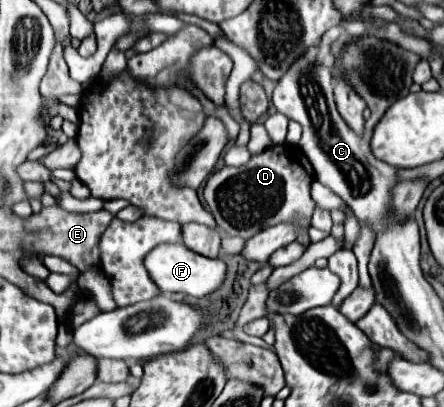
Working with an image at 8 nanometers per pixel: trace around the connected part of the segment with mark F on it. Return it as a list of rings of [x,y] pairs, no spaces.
[[[184,244],[176,246],[156,246],[152,254],[148,254],[146,262],[148,272],[152,274],[152,280],[160,286],[162,292],[182,292],[192,298],[204,298],[216,292],[224,280],[226,280],[226,264],[222,260],[206,258],[202,254],[196,254],[188,250]]]

